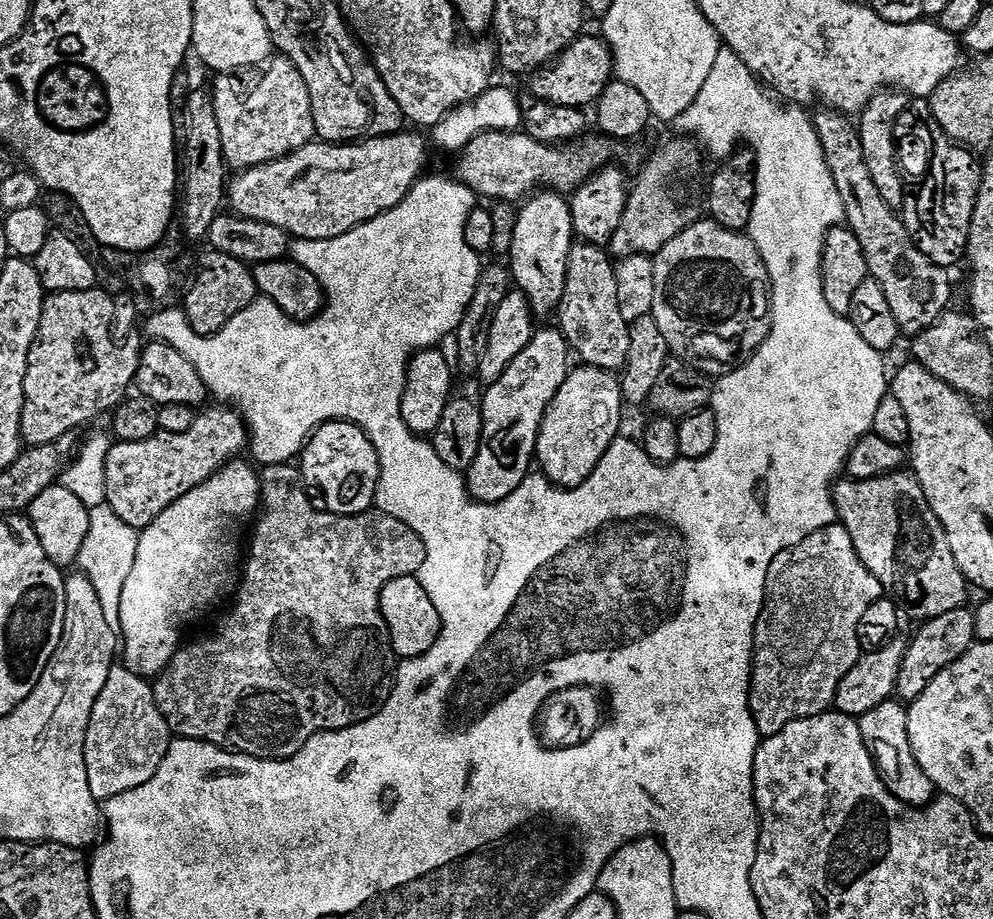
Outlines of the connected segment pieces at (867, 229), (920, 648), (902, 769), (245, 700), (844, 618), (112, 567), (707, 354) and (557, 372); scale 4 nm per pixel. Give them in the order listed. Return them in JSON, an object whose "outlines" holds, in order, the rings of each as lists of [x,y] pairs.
{"outlines":[[[[821,107],[820,113],[812,116],[812,126],[822,146],[822,154],[826,166],[830,170],[830,178],[834,178],[834,187],[838,190],[838,198],[842,198],[842,210],[844,211],[844,224],[858,238],[862,246],[862,254],[866,254],[866,266],[869,277],[882,286],[886,293],[886,303],[890,305],[890,311],[894,314],[894,322],[898,322],[901,333],[905,337],[915,338],[921,336],[927,328],[934,326],[938,318],[949,311],[952,300],[952,275],[947,268],[938,266],[918,250],[913,242],[912,235],[908,233],[903,219],[898,215],[897,209],[886,206],[882,202],[882,194],[878,194],[874,186],[874,177],[866,166],[866,153],[862,150],[862,138],[857,125],[843,112],[833,112],[832,109]]],[[[968,606],[938,614],[938,618],[925,620],[919,627],[912,644],[910,640],[905,647],[902,670],[896,683],[895,695],[904,702],[917,700],[922,690],[926,690],[926,686],[930,686],[930,682],[934,682],[934,678],[946,670],[946,666],[958,662],[958,658],[962,658],[962,654],[966,654],[977,643],[976,618],[973,609]]],[[[895,699],[882,702],[882,706],[874,706],[865,716],[859,717],[860,729],[864,745],[871,750],[884,777],[884,785],[898,798],[907,808],[925,808],[934,799],[934,789],[930,778],[918,766],[918,758],[914,758],[914,750],[910,746],[908,737],[908,710],[903,703]]],[[[291,463],[269,464],[260,472],[262,511],[254,524],[256,533],[253,536],[251,533],[250,536],[250,547],[246,552],[246,563],[234,596],[236,605],[233,606],[232,613],[221,622],[217,636],[208,636],[205,640],[194,641],[193,644],[185,643],[168,667],[154,680],[158,710],[162,710],[166,718],[169,733],[175,734],[179,739],[200,740],[215,748],[241,752],[244,756],[253,756],[259,760],[289,760],[318,733],[337,732],[361,724],[380,713],[382,706],[386,706],[393,688],[396,687],[398,657],[392,651],[392,640],[388,636],[388,627],[380,609],[382,590],[386,590],[386,586],[394,582],[394,578],[416,576],[422,570],[422,562],[426,562],[426,546],[422,538],[418,538],[418,534],[414,534],[414,530],[406,526],[406,522],[398,522],[398,518],[390,518],[390,514],[369,510],[357,516],[336,516],[319,507],[316,509],[308,495],[310,492],[299,467]]],[[[839,522],[810,534],[810,538],[802,538],[802,542],[798,542],[798,546],[790,546],[790,550],[782,550],[782,554],[778,554],[778,558],[774,558],[774,562],[770,562],[770,570],[766,574],[766,586],[764,587],[764,609],[760,612],[754,634],[752,685],[748,695],[748,705],[761,737],[778,734],[795,720],[820,716],[835,705],[838,686],[842,682],[842,678],[846,678],[846,674],[850,674],[850,670],[854,670],[854,666],[862,655],[860,635],[858,634],[862,614],[866,614],[866,610],[870,610],[870,606],[874,606],[874,602],[881,600],[884,595],[883,586],[878,582],[878,578],[874,578],[874,574],[870,574],[870,570],[866,570],[862,558],[858,558],[858,554],[854,550],[854,542],[850,542],[850,534],[846,534],[843,524]]],[[[107,502],[91,509],[88,517],[90,530],[86,530],[86,542],[82,542],[78,568],[90,578],[90,582],[94,582],[94,590],[98,590],[98,598],[102,598],[102,610],[106,610],[109,620],[116,622],[120,619],[122,586],[126,586],[126,574],[130,574],[138,554],[140,532],[126,526]]],[[[700,218],[656,253],[651,318],[658,322],[668,351],[677,361],[691,364],[709,378],[719,378],[739,368],[762,347],[768,336],[769,316],[768,271],[751,236],[744,232],[731,232],[710,218]]],[[[544,328],[541,332],[539,329],[526,350],[510,362],[502,378],[487,385],[485,392],[488,393],[482,399],[482,442],[478,458],[474,458],[466,473],[468,490],[481,504],[497,504],[514,494],[514,490],[518,490],[520,483],[529,476],[531,468],[528,467],[533,467],[540,423],[570,371],[568,340],[563,332],[552,328]]]]}

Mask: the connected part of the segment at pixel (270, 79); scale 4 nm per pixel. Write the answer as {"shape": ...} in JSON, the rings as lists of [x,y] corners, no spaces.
{"shape":[[[283,58],[273,59],[264,70],[264,77],[241,100],[236,100],[233,104],[220,102],[216,105],[218,130],[222,130],[222,154],[224,163],[229,169],[257,168],[263,164],[281,160],[291,152],[298,151],[302,146],[313,143],[316,136],[310,90],[306,90],[306,82],[302,82],[302,74],[298,74],[296,67]]]}

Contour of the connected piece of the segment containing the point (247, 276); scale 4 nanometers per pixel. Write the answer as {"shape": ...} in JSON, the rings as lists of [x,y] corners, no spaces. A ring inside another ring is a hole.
{"shape":[[[205,251],[200,260],[200,269],[196,272],[192,284],[187,285],[182,296],[182,307],[190,326],[200,336],[213,336],[234,318],[246,306],[250,306],[258,298],[256,283],[252,277],[252,268],[228,254]]]}

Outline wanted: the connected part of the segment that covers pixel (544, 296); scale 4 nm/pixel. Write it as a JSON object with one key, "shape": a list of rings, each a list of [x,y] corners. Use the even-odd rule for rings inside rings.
{"shape":[[[540,190],[519,205],[510,253],[510,275],[537,317],[548,316],[551,312],[553,315],[560,307],[573,243],[571,206],[561,193]]]}

